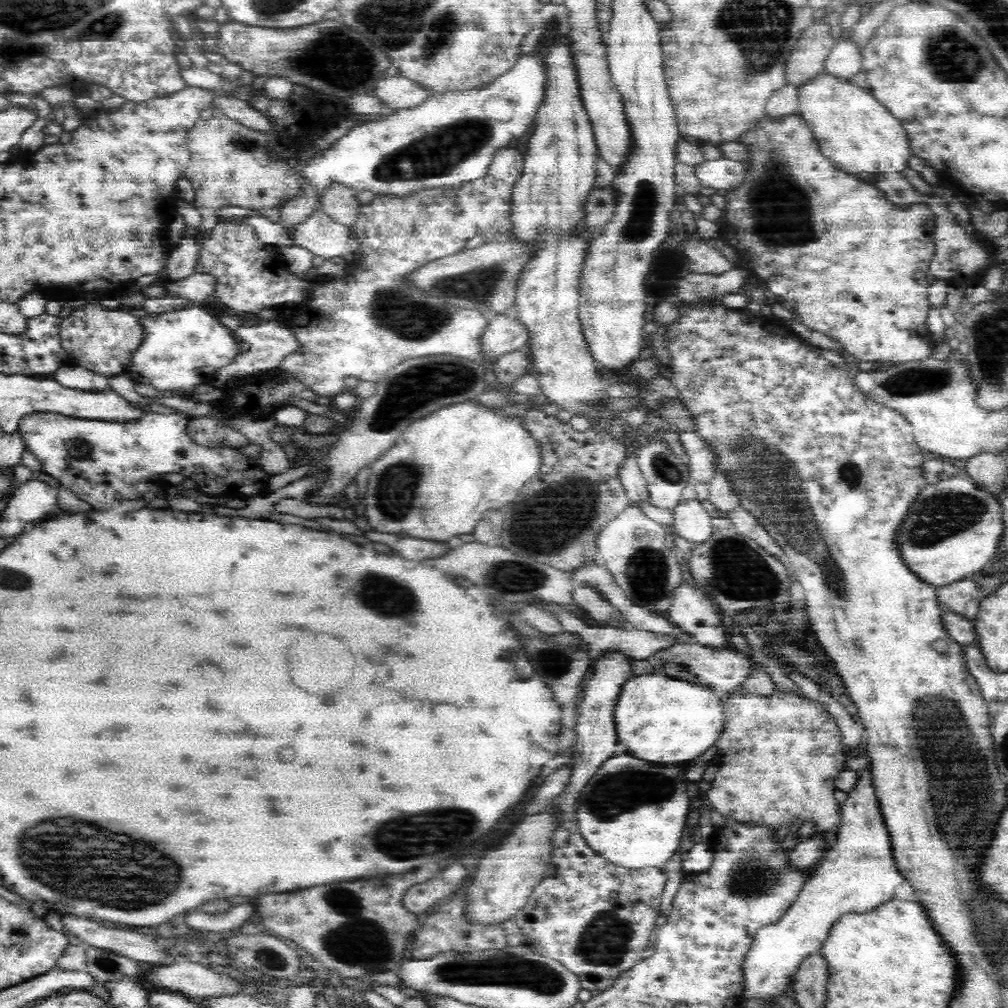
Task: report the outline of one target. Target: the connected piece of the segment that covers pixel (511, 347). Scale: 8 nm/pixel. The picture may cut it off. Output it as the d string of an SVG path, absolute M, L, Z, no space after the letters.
M502 314L491 317L489 325L480 338L484 359L492 363L496 362L498 355L525 350L528 344L527 334L520 320Z

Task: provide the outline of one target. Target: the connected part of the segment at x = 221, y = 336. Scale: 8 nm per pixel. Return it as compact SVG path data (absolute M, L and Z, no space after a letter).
M200 303L160 314L148 313L139 321L145 330L144 338L132 353L126 372L135 383L142 382L158 390L174 391L173 395L191 396L197 384L210 384L214 372L234 362L241 353L233 331L222 325Z

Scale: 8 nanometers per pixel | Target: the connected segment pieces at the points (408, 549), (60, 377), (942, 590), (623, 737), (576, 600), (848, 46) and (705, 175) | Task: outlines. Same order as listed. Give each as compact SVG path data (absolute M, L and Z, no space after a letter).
M378 531L365 532L366 538L374 542L381 542L392 548L392 556L400 556L411 562L420 562L424 558L437 558L446 555L454 549L457 542L448 541L444 544L428 540L417 540L414 537L400 537L394 533L381 533Z
M73 362L54 372L53 379L60 382L62 386L66 386L66 388L93 392L109 389L108 377L82 368Z
M970 577L954 581L951 585L939 586L936 595L943 612L952 611L971 621L976 618L981 599L984 598L978 584Z
M659 672L636 675L624 682L613 706L613 728L620 746L650 762L692 761L720 738L727 713L716 690Z
M576 586L572 592L572 604L579 606L587 612L585 619L593 625L606 625L611 618L617 618L618 614L608 601L601 598L596 589Z
M841 38L834 52L824 60L824 75L850 79L861 70L862 47L856 42Z
M727 157L704 160L695 165L695 175L702 187L730 190L738 188L748 178L748 165Z

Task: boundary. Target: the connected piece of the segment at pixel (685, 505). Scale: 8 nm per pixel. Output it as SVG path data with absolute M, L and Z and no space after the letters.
M695 496L685 497L674 510L675 520L672 529L676 535L695 544L702 544L715 532L711 514Z

